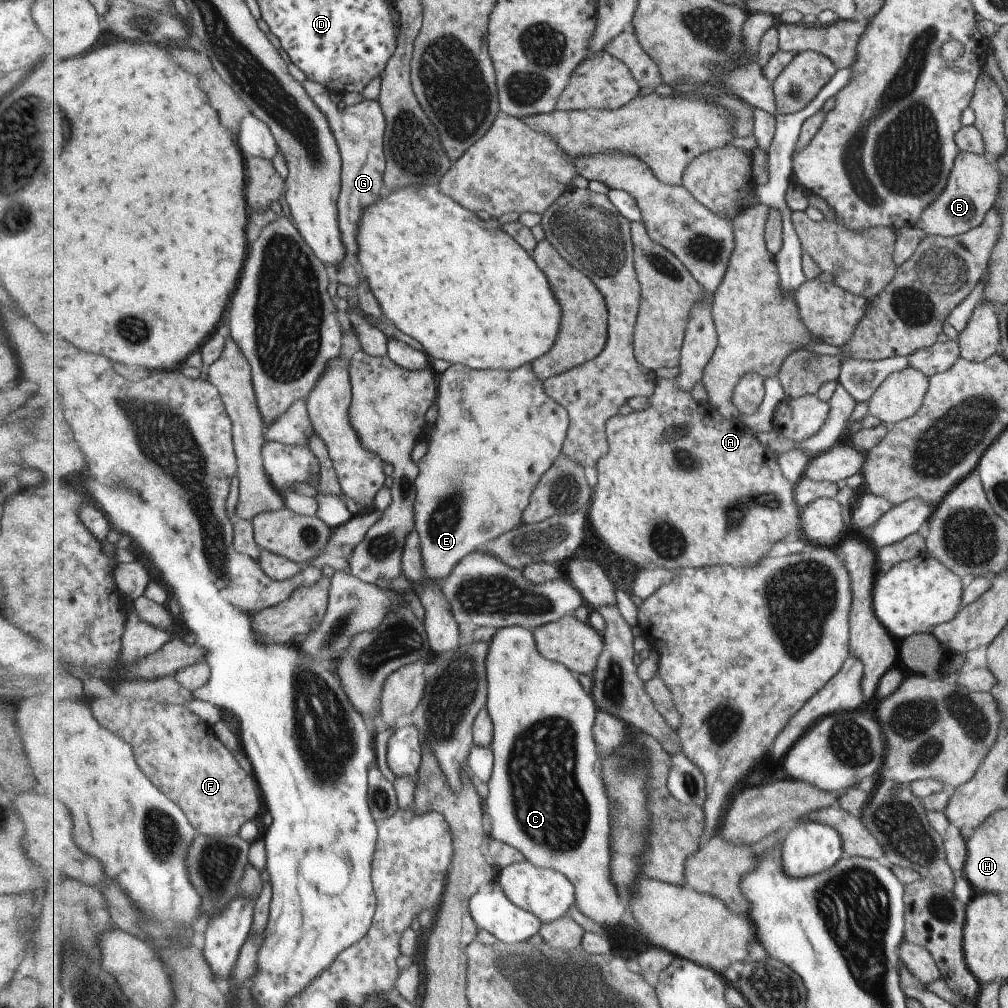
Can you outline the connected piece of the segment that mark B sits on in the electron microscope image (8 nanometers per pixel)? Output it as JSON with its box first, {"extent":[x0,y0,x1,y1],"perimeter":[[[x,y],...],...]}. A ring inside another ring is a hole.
{"extent":[915,151,1000,235],"perimeter":[[[958,151],[943,192],[922,212],[915,226],[927,235],[966,235],[982,223],[986,212],[992,208],[998,194],[999,181],[1000,174],[993,161],[984,155]]]}

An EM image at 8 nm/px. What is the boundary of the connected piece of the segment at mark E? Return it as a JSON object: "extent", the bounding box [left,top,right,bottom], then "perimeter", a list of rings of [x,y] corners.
{"extent":[414,363,570,581],"perimeter":[[[527,363],[514,371],[474,369],[451,364],[439,375],[439,416],[427,453],[419,460],[414,506],[415,530],[421,537],[424,571],[429,581],[448,577],[473,551],[485,550],[500,536],[523,524],[523,515],[542,480],[561,456],[570,430],[570,412],[555,402]]]}

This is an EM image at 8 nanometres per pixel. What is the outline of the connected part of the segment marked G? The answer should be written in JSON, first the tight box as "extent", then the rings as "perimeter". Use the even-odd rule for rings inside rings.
{"extent":[303,80,387,265],"perimeter":[[[309,80],[305,81],[303,86],[318,107],[326,113],[342,152],[342,192],[338,200],[338,217],[348,259],[356,265],[360,253],[358,232],[361,219],[366,208],[378,203],[387,191],[384,184],[386,116],[379,99],[365,99],[356,105],[347,105],[341,110],[335,102],[331,102],[331,90],[326,86]]]}

